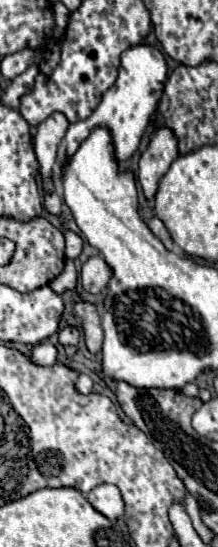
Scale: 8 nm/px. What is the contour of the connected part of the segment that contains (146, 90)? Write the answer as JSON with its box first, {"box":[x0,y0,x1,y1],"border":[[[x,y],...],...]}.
{"box":[65,43,167,161],"border":[[[137,43],[137,45],[131,45],[129,49],[125,49],[121,53],[119,77],[103,93],[97,109],[87,119],[69,125],[67,135],[65,135],[65,155],[73,153],[73,149],[77,149],[77,145],[81,145],[81,141],[85,141],[85,137],[89,137],[93,127],[101,125],[101,127],[107,127],[113,135],[117,159],[125,161],[127,157],[131,157],[137,151],[139,141],[161,99],[161,93],[163,93],[161,81],[167,81],[167,65],[165,65],[163,53],[157,47],[153,47],[149,43]]]}

